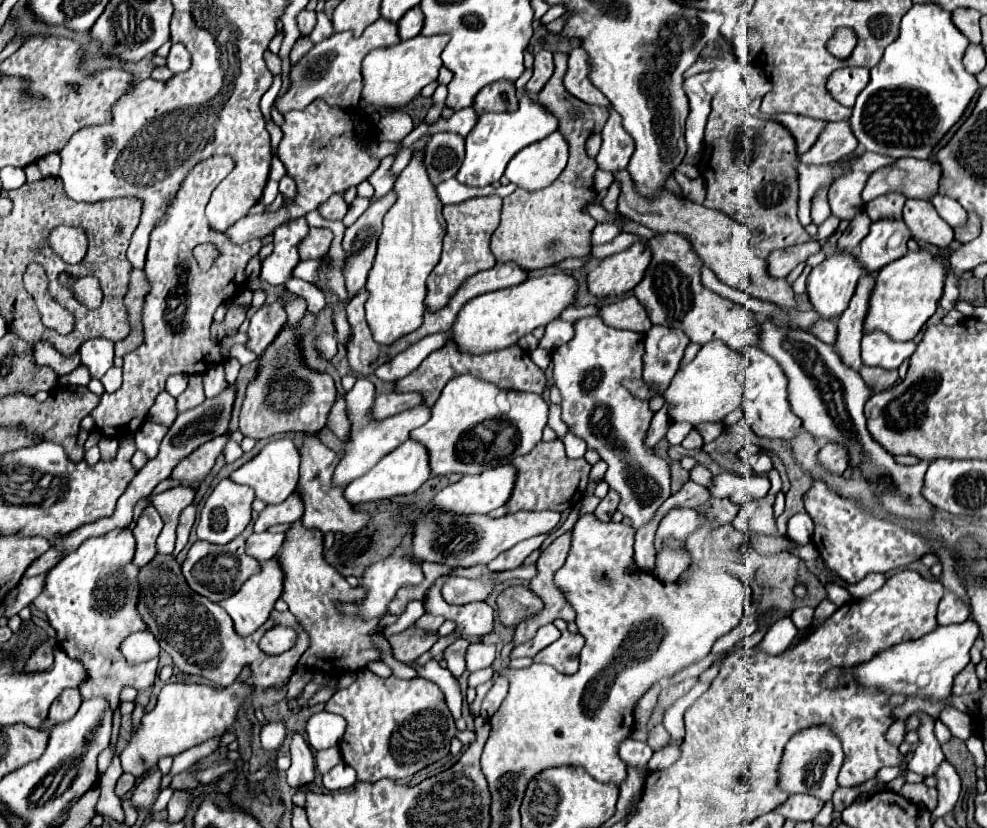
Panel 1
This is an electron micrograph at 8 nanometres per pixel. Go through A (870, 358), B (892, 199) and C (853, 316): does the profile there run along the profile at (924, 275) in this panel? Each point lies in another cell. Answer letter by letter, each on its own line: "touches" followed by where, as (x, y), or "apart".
A: touches (888, 335)
B: apart
C: touches (869, 302)

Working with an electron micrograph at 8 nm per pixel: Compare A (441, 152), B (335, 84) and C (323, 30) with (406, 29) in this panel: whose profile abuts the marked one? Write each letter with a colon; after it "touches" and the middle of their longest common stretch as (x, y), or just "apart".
A: apart
B: touches (398, 32)
C: apart

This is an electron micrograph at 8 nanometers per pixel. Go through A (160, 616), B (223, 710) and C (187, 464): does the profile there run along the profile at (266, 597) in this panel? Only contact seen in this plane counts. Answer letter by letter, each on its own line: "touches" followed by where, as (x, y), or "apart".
A: touches (234, 625)
B: apart
C: apart

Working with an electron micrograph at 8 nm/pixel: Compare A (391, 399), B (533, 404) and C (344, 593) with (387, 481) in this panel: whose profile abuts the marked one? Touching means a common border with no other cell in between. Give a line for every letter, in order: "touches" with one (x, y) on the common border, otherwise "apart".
A: apart
B: touches (427, 451)
C: apart

